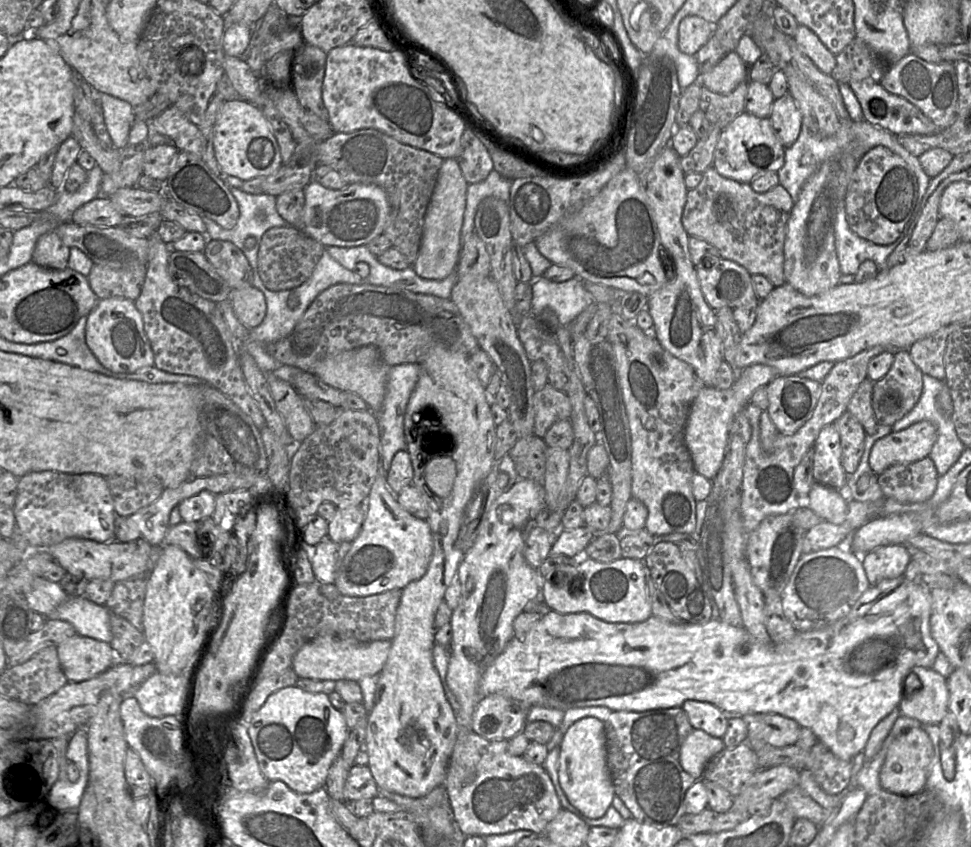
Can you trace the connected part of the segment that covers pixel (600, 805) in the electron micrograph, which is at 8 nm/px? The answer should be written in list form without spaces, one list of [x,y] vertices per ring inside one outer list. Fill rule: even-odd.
[[[586,717],[572,724],[560,743],[558,780],[569,802],[590,819],[601,818],[612,804],[614,786],[607,765],[604,723]]]

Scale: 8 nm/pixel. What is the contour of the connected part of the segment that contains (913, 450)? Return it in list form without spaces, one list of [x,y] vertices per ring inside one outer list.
[[[916,422],[876,441],[870,452],[869,465],[880,475],[892,465],[921,460],[929,456],[937,437],[933,423]]]

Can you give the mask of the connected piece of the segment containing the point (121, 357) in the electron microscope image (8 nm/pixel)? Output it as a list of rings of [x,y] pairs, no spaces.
[[[122,297],[99,299],[87,315],[85,342],[97,361],[112,372],[133,373],[142,367],[154,365],[154,355],[142,317],[132,300]]]

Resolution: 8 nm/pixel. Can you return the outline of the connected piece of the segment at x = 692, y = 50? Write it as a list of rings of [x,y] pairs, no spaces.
[[[686,16],[679,24],[678,47],[681,52],[696,55],[699,49],[714,35],[715,25],[699,16]]]

